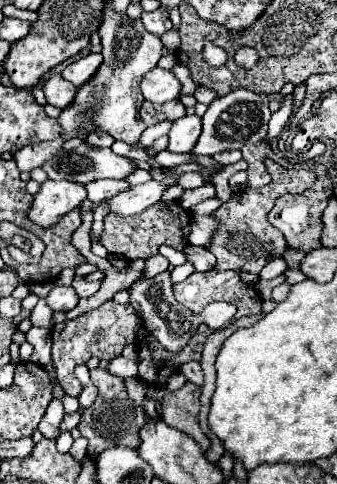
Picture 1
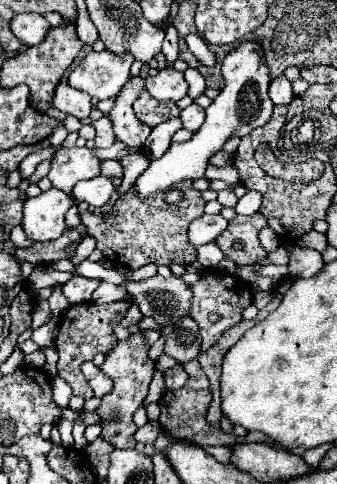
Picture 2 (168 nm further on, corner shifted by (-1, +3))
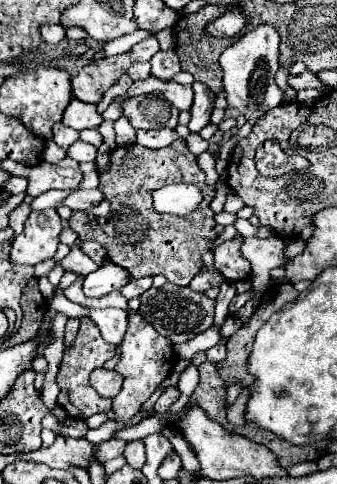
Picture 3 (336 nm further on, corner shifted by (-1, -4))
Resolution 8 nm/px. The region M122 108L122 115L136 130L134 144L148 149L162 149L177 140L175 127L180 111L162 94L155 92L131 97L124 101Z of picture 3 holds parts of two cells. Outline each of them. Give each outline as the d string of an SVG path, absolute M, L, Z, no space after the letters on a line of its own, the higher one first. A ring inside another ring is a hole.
M158 92L131 97L124 101L122 108L122 115L129 119L135 130L175 130L180 114Z
M174 129L136 130L134 144L139 144L148 149L162 149L173 143L177 138L178 136Z

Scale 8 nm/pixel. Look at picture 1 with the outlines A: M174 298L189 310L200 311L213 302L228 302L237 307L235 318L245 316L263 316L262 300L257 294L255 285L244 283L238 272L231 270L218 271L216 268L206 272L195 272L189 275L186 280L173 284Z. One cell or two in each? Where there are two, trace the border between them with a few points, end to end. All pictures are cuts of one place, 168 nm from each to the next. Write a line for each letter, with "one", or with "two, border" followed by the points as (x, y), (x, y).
A: one

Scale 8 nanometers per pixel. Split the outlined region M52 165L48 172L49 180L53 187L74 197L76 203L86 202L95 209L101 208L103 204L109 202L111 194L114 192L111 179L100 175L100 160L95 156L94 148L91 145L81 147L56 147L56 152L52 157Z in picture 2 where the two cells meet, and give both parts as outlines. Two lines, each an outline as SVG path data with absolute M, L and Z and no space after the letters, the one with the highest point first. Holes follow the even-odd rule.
M91 145L81 147L56 147L48 172L53 187L72 195L75 184L100 176L100 160Z
M100 175L79 181L78 184L75 184L72 192L71 196L74 197L76 203L86 202L98 209L109 202L114 187L111 179Z

